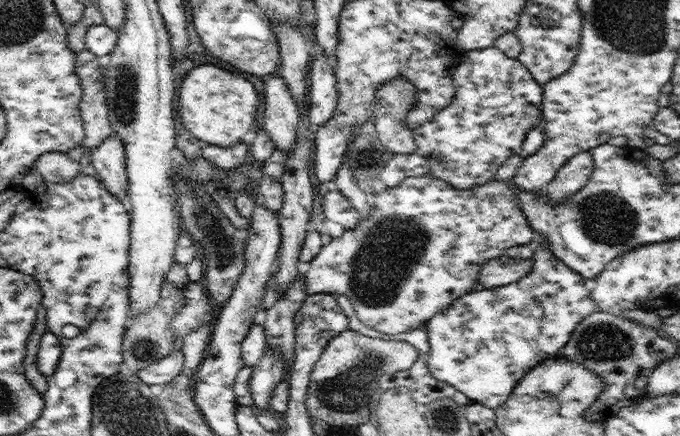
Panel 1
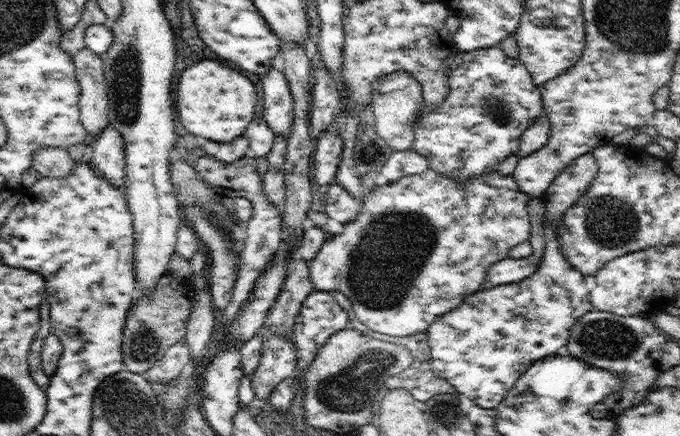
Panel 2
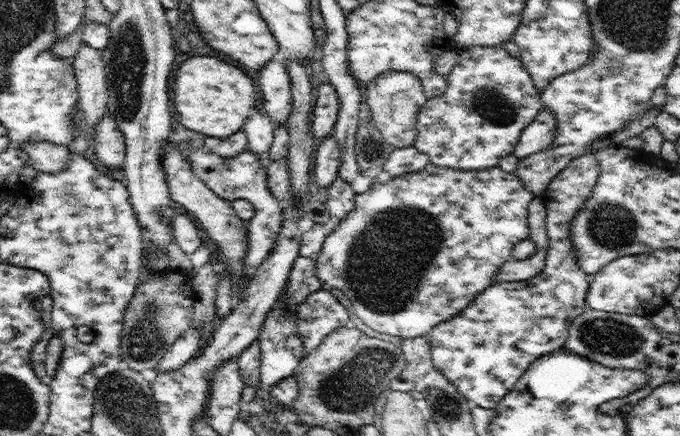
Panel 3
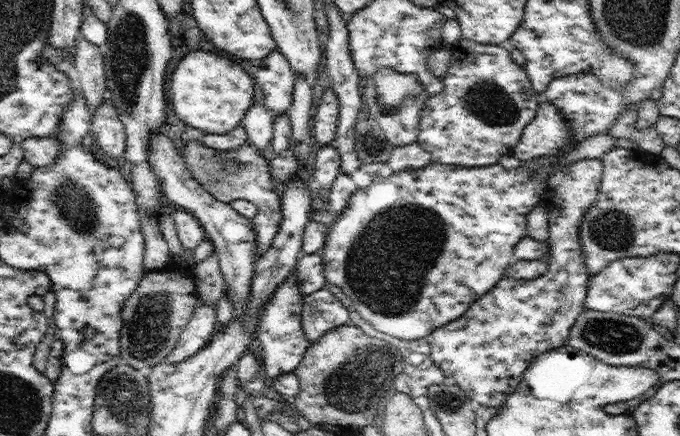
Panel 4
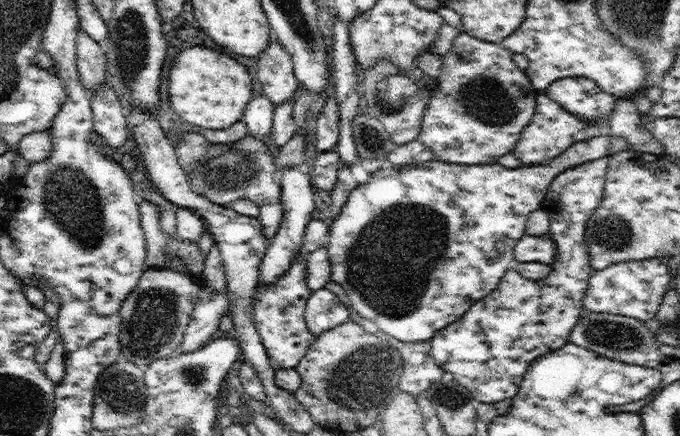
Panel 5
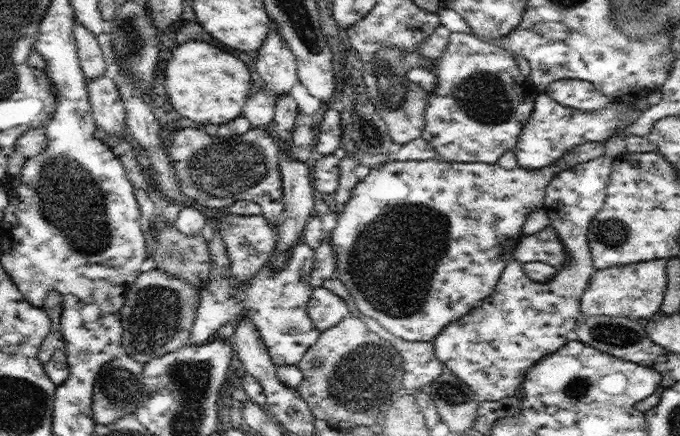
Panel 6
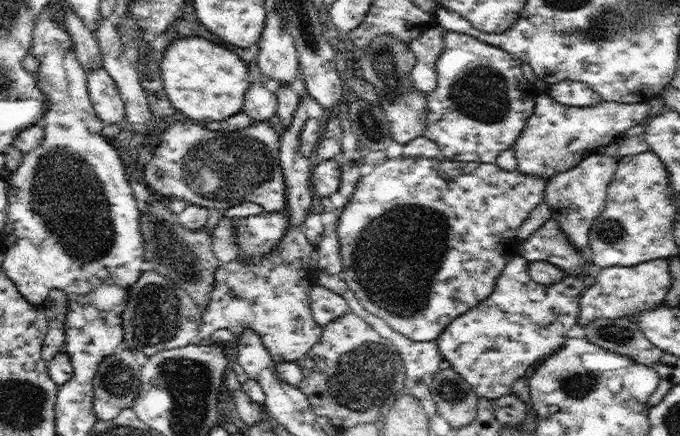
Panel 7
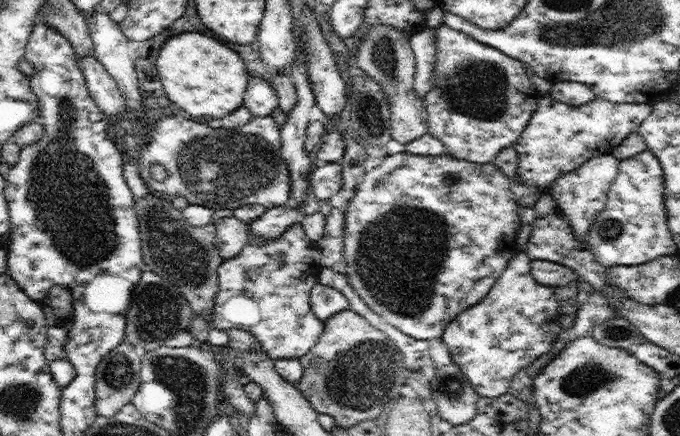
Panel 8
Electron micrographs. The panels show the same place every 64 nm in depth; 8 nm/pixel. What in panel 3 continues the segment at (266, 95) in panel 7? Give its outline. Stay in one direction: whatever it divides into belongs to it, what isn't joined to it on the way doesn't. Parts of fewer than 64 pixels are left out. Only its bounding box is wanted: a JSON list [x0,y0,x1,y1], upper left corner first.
[243,111,277,155]

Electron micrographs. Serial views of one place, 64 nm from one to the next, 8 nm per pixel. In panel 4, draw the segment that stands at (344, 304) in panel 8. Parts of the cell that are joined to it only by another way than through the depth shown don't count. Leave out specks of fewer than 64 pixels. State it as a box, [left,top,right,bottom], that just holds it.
[302,286,350,344]

